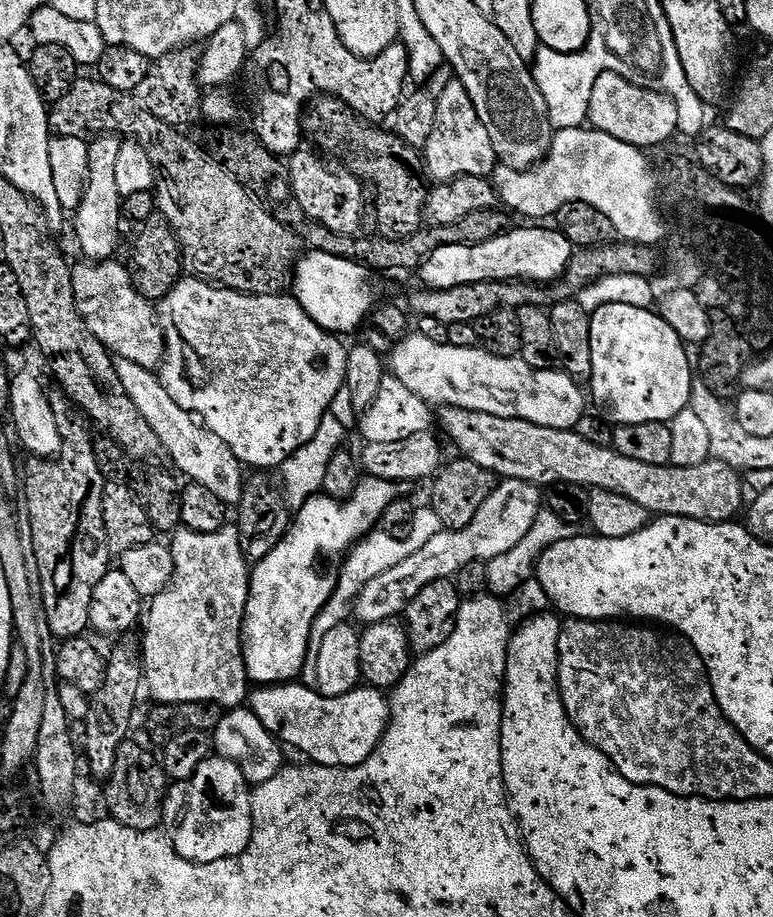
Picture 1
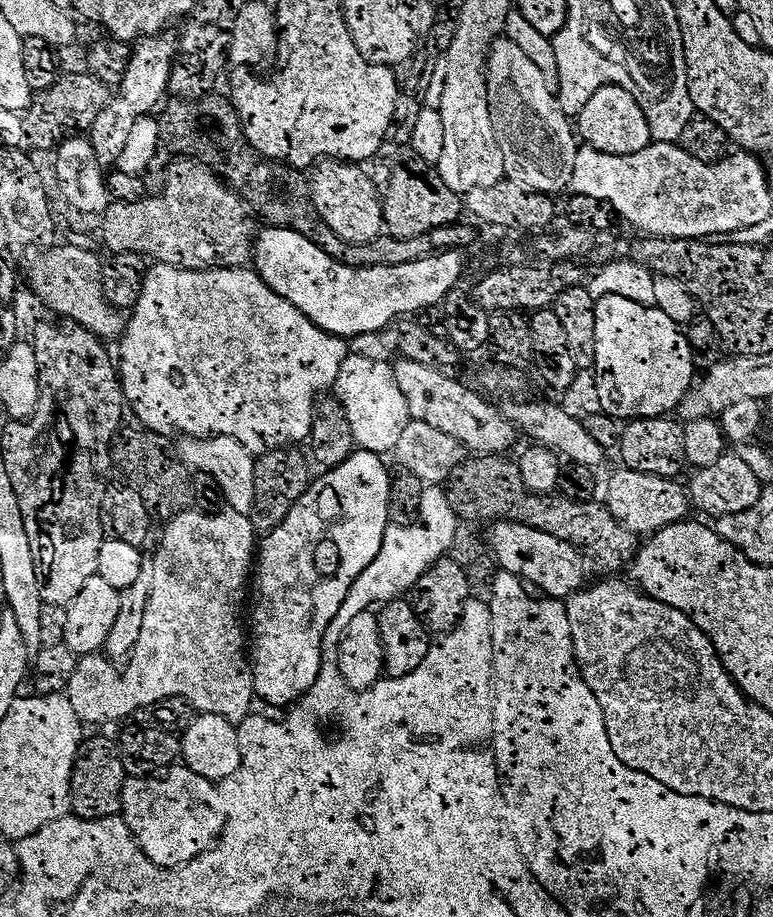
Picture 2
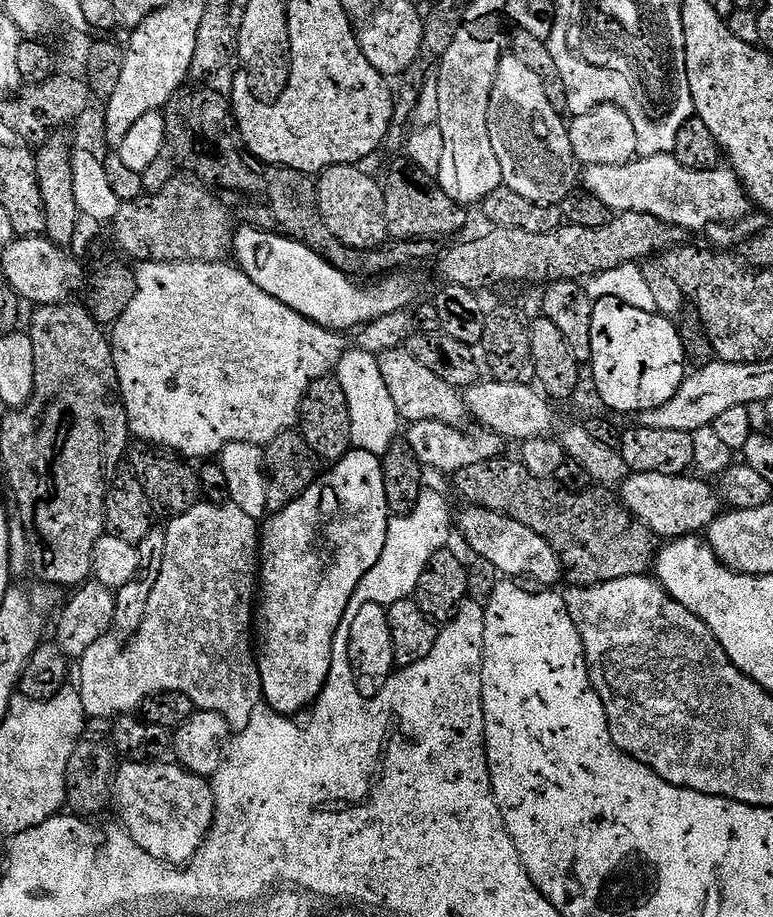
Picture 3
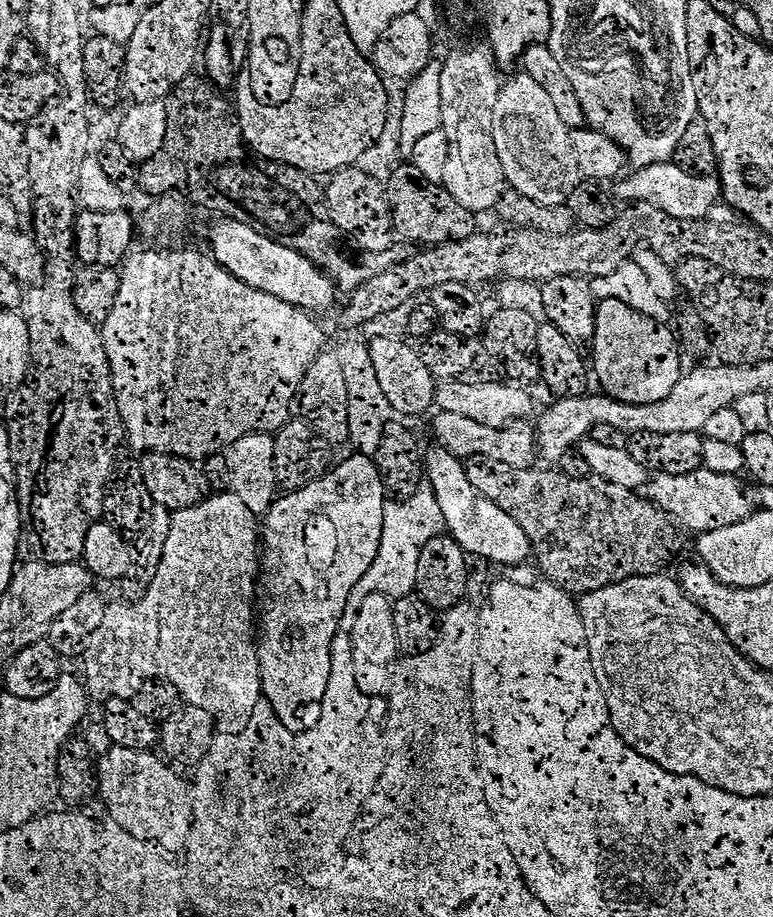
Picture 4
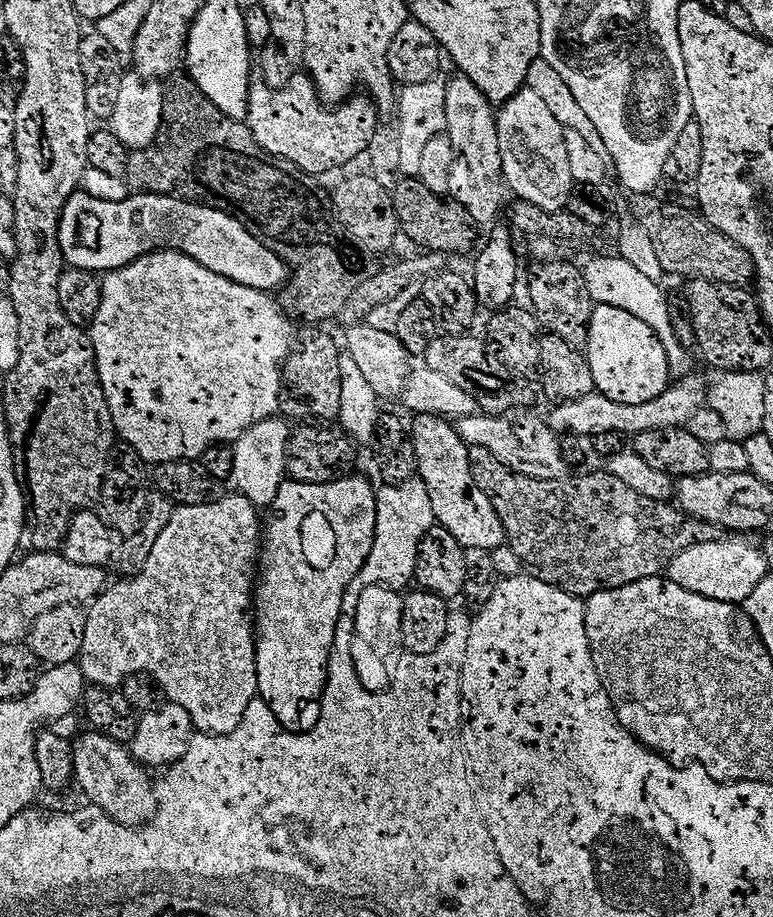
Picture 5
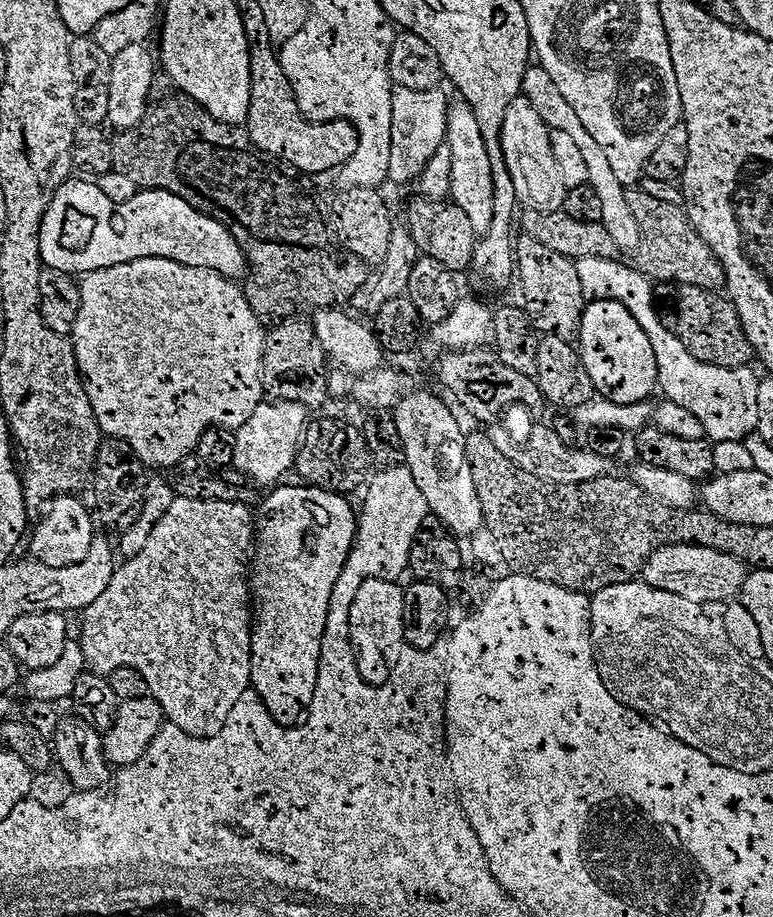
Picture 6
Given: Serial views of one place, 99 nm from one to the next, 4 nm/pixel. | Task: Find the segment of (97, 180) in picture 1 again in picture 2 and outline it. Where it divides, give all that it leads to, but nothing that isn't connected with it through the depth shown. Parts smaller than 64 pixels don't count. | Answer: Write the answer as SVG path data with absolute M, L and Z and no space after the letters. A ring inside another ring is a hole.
M161 34L146 38L135 45L132 61L126 70L126 78L118 86L119 95L109 102L102 114L98 114L98 122L94 122L90 133L94 154L98 154L100 164L119 165L130 139L130 132L134 130L134 122L144 116L152 116L155 108L159 109L165 103L164 95L169 95L172 69L177 60L178 40L175 35L172 37L172 34ZM120 92L124 96L120 96Z

